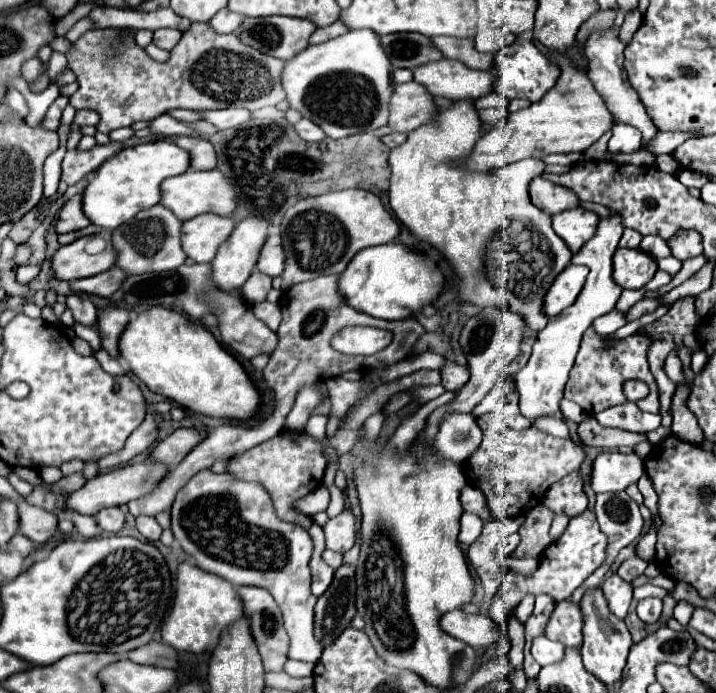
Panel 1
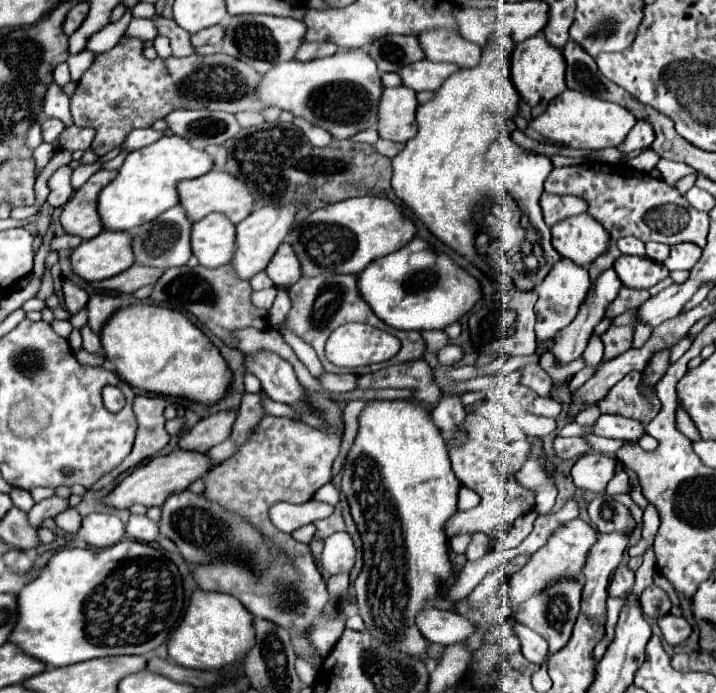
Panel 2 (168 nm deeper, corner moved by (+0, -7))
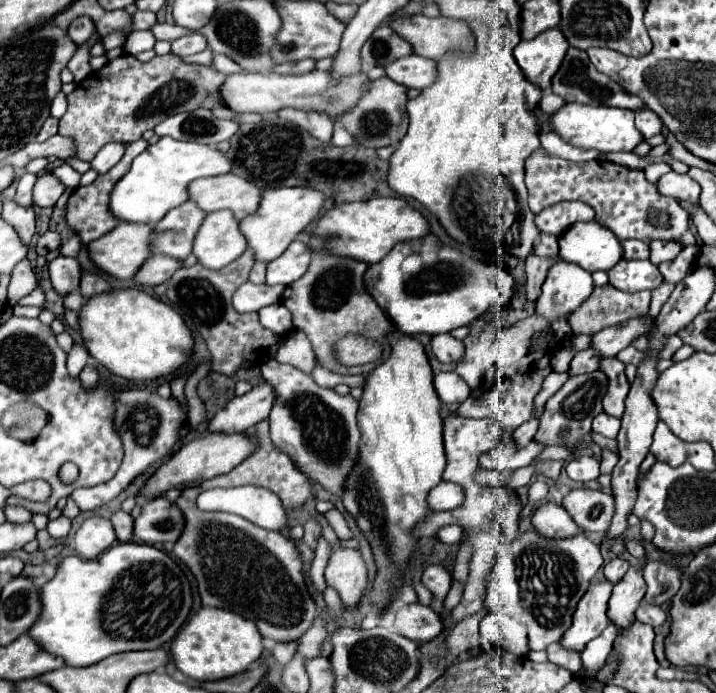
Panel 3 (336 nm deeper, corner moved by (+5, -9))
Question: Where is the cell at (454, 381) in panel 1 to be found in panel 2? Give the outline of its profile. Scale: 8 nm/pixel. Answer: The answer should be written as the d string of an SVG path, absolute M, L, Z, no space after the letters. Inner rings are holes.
M447 345L447 347L443 347L443 349L437 353L439 363L441 363L441 365L447 365L447 367L457 365L457 363L461 361L461 357L463 357L463 351L461 351L461 347L457 347L457 345Z

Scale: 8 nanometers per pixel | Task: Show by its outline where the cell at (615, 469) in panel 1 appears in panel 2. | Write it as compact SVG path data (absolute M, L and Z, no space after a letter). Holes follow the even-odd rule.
M589 451L573 465L571 477L573 483L583 491L605 493L607 483L615 477L615 467L615 457L609 457L599 451Z

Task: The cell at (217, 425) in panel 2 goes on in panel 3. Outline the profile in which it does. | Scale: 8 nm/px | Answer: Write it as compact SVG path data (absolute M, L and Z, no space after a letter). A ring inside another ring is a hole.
M266 381L252 387L242 397L234 397L224 409L216 413L210 421L208 431L224 431L224 433L244 433L254 427L258 421L268 419L274 403L274 389Z

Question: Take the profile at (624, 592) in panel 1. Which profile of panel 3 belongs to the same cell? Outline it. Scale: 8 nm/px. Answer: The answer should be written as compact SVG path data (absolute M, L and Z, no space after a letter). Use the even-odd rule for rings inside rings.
M616 557L616 559L612 559L612 561L608 561L608 563L604 565L604 575L606 575L608 581L618 583L618 581L624 577L624 573L628 571L628 567L630 567L628 561Z

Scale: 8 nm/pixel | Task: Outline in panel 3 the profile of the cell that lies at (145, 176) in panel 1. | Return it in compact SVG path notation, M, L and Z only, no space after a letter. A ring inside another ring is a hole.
M162 137L156 145L148 145L144 153L140 153L130 171L118 181L110 195L110 211L120 221L132 223L156 223L170 209L188 201L188 183L198 177L218 175L214 171L230 171L232 163L228 157L208 145L196 145L186 141L176 141L172 137Z

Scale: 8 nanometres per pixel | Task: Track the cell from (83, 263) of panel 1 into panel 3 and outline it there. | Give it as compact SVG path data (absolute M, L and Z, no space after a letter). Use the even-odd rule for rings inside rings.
M122 221L116 229L106 233L104 237L92 241L88 245L92 261L104 269L106 273L118 277L118 279L132 279L142 263L152 255L152 225L140 225L140 223L126 223Z

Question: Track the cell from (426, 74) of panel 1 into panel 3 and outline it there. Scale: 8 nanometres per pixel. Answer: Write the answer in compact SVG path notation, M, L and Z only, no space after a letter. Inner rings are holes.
M408 55L404 59L392 61L392 65L386 67L386 75L404 85L404 87L414 87L414 89L424 89L436 81L436 63L432 59L420 57L420 55Z

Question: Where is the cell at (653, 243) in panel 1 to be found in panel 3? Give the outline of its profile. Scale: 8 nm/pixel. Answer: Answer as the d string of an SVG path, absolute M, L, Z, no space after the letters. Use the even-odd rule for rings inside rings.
M650 241L650 261L660 265L662 261L672 261L684 249L680 241Z

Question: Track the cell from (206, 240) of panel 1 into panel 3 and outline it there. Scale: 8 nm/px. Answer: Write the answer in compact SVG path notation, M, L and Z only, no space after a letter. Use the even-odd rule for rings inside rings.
M214 211L206 215L194 239L194 255L204 267L222 269L238 259L244 249L246 239L232 211Z

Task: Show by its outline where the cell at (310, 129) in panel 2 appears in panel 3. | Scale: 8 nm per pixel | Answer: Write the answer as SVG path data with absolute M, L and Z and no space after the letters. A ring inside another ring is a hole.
M280 109L278 117L310 131L316 139L320 139L324 143L328 143L332 137L334 121L332 121L332 117L324 117L324 113L304 113L300 109Z

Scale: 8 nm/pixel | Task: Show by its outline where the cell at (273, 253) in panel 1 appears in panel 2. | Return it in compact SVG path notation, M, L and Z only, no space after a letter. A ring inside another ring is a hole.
M281 243L273 259L269 261L265 273L279 289L289 289L293 283L301 279L301 267L289 243Z

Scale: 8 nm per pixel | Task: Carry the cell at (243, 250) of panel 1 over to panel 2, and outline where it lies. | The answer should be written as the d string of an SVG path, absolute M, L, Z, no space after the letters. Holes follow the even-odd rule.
M291 205L261 207L261 209L255 209L247 219L243 219L237 225L237 241L235 241L235 253L233 253L231 265L233 265L239 279L249 281L253 275L257 275L259 271L263 271L267 267L267 263L273 257L273 253L277 251L279 243L289 233L293 215L295 215L295 207L291 207Z

